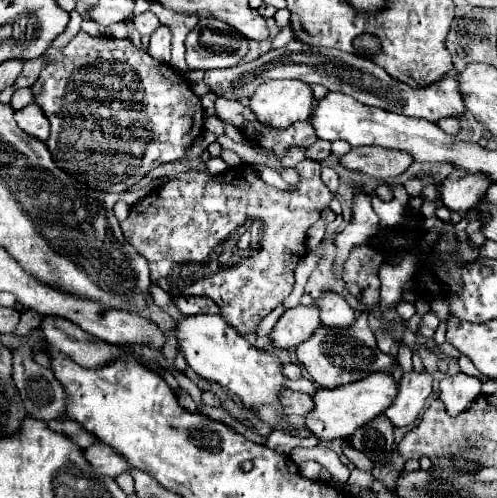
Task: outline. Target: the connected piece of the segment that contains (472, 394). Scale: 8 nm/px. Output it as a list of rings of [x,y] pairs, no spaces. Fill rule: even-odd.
[[[457,373],[445,377],[439,385],[439,399],[445,403],[445,411],[455,417],[463,413],[471,401],[477,397],[481,389],[481,381],[477,377],[469,377],[465,373]]]

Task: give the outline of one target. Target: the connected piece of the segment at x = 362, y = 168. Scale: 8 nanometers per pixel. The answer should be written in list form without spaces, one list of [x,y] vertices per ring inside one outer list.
[[[357,147],[347,155],[339,157],[339,163],[345,169],[371,175],[373,179],[389,179],[401,175],[411,163],[411,155],[393,149],[379,147]]]

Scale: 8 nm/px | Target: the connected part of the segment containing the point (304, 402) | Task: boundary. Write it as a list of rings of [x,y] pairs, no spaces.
[[[291,389],[283,391],[283,413],[287,415],[307,415],[313,409],[313,401],[307,393],[297,393]]]

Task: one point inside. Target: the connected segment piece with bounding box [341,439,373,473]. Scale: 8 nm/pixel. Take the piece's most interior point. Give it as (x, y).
(356, 457)

